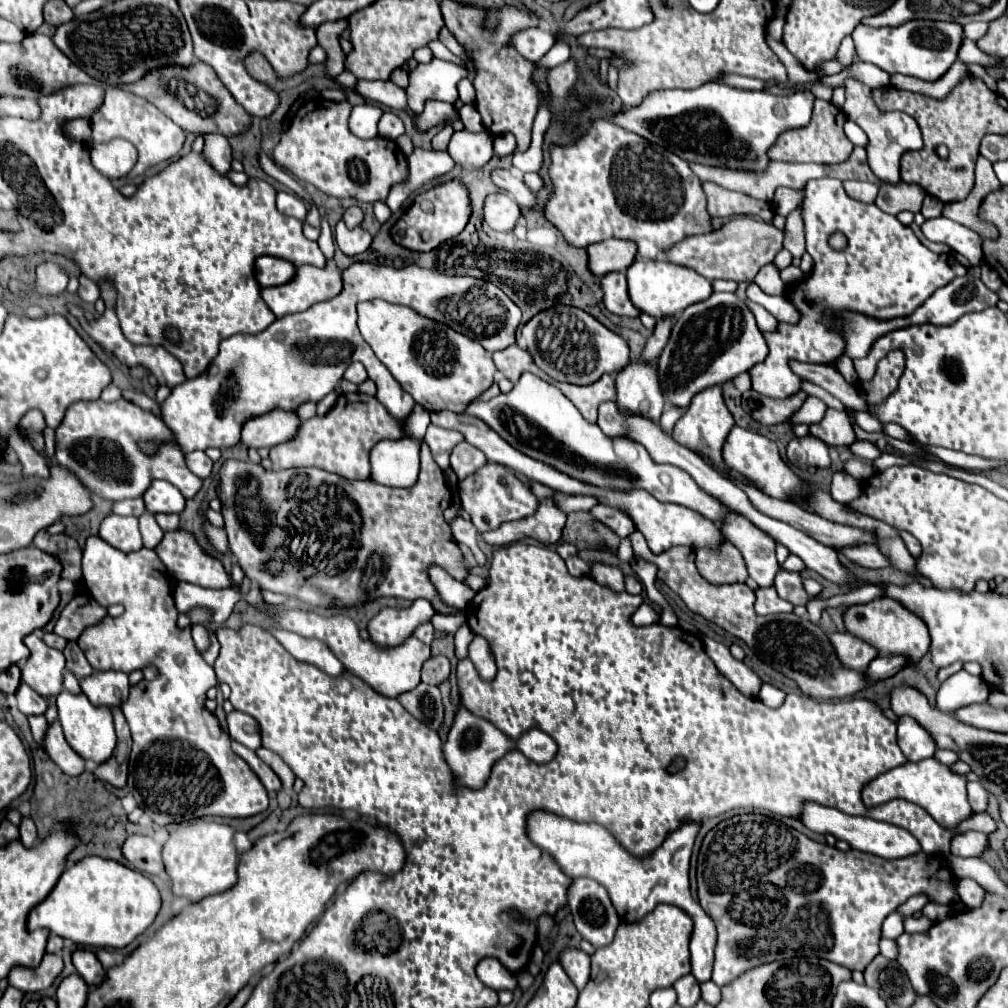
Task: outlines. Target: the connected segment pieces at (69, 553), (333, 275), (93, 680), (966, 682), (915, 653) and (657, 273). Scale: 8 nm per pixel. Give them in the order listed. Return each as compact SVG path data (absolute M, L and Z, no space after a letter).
M41 531L33 539L33 545L45 553L53 553L59 557L59 561L63 561L63 579L69 579L73 583L81 581L81 547L73 537L65 533L49 535L47 531Z
M327 259L325 267L313 267L313 265L301 265L297 269L297 275L293 277L291 283L285 283L281 287L265 287L261 289L261 297L267 303L267 307L277 315L277 317L285 317L289 313L297 313L297 311L307 311L313 303L319 301L327 301L333 299L335 295L339 295L343 289L343 281L341 281L341 273L337 271L337 265L333 259Z
M95 671L93 677L81 681L81 689L95 707L121 707L129 697L129 679L125 673Z
M959 671L943 681L941 689L937 691L937 707L941 711L957 711L965 705L985 703L989 697L987 683L981 677L969 675L967 671Z
M879 597L865 605L851 605L845 611L845 627L849 633L863 637L863 641L869 641L879 649L881 655L887 653L905 653L911 663L915 665L929 649L929 631L927 625L919 615L909 611L901 601L893 601L891 597Z
M637 259L633 267L627 269L627 281L629 281L629 297L635 305L639 305L641 311L657 317L663 317L665 313L669 315L679 315L683 313L689 305L699 303L707 299L713 293L711 281L707 281L703 275L697 271L675 265L669 261L653 261L653 259Z

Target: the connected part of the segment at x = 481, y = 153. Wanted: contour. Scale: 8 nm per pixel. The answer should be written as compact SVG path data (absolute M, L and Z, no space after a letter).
M463 129L453 133L447 151L457 165L473 163L475 167L483 167L493 157L493 141L487 131L471 133Z

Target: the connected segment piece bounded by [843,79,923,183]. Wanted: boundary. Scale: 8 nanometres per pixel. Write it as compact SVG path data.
M845 79L843 83L845 89L845 105L843 105L843 113L847 115L847 119L855 121L867 135L869 143L867 143L867 157L869 157L869 167L871 171L889 183L897 183L901 181L899 177L899 159L905 151L911 149L921 149L923 147L923 139L921 139L921 131L919 125L915 123L913 117L905 115L905 113L885 113L881 111L875 101L873 101L873 89L863 85L861 81L855 79Z

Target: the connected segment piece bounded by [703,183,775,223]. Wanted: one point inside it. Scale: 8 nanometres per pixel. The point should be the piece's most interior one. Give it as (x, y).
(720, 202)

